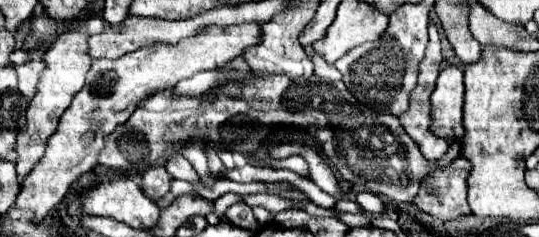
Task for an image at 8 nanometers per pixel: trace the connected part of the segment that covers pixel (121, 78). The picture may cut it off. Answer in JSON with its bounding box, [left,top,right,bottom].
[16,24,260,220]

